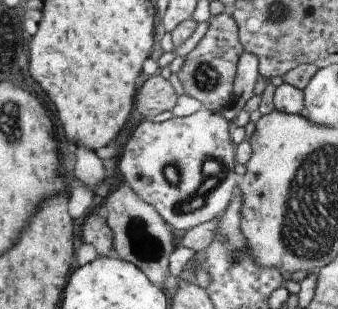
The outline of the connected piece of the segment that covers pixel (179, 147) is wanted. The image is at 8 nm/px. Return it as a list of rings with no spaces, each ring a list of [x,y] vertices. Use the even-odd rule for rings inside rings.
[[[205,109],[197,110],[188,116],[173,116],[164,122],[144,121],[136,127],[130,140],[126,143],[119,168],[124,179],[128,181],[128,185],[136,190],[146,202],[153,204],[157,208],[157,211],[165,218],[165,221],[168,221],[177,233],[187,232],[188,229],[213,219],[215,215],[219,215],[226,208],[229,199],[231,199],[231,193],[235,189],[235,175],[233,175],[233,163],[235,161],[233,161],[233,145],[229,141],[229,131],[230,125],[221,112],[212,112]]]

